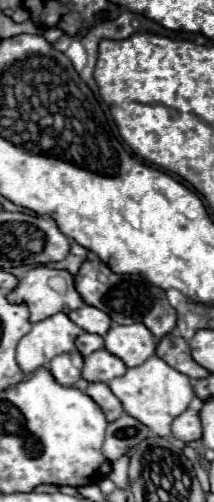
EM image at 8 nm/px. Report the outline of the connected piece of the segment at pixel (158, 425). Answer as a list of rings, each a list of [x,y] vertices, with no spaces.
[[[153,355],[149,357],[143,365],[127,369],[125,375],[115,377],[113,381],[109,381],[111,391],[115,393],[115,397],[123,403],[123,409],[133,415],[137,421],[145,423],[155,435],[161,437],[169,437],[171,435],[171,423],[177,415],[181,415],[191,399],[195,397],[191,381],[187,375],[179,373],[177,369],[169,367],[161,357]]]

